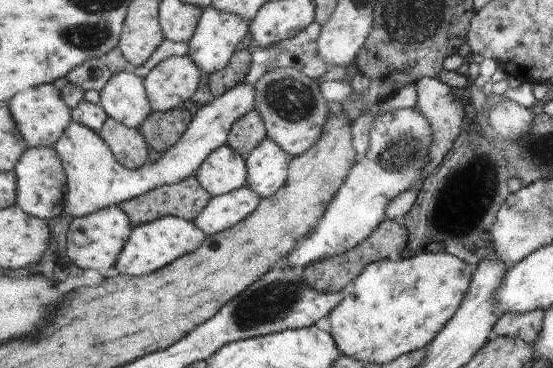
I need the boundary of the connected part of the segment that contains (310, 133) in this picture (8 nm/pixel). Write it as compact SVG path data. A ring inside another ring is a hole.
M280 67L266 72L254 84L254 110L262 118L267 137L274 140L282 150L292 157L310 150L322 136L329 114L328 101L322 97L317 80L298 72L294 68Z

